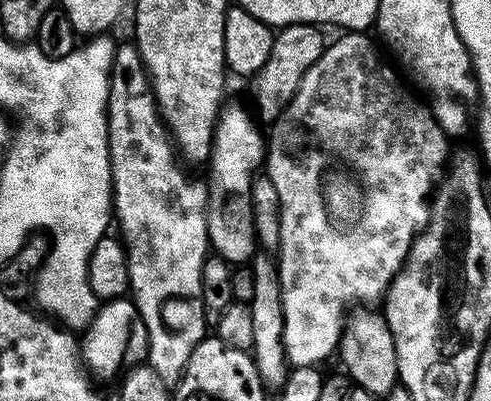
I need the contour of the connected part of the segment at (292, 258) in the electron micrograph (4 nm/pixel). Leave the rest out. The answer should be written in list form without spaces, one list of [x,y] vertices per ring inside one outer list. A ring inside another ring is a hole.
[[[352,31],[340,35],[343,36],[332,47],[330,44],[319,60],[303,75],[298,90],[291,101],[283,107],[274,124],[276,127],[271,135],[271,152],[268,150],[265,155],[265,175],[277,191],[279,209],[282,212],[282,229],[277,243],[283,248],[277,251],[277,262],[279,287],[283,290],[283,349],[292,368],[314,367],[322,364],[322,359],[336,354],[339,340],[343,335],[343,310],[346,309],[347,303],[371,305],[369,303],[374,299],[382,300],[386,296],[392,279],[407,262],[412,243],[426,228],[431,218],[433,192],[444,178],[443,162],[447,159],[449,137],[443,132],[443,126],[435,120],[430,106],[426,102],[423,104],[410,86],[405,88],[405,93],[401,93],[395,87],[395,83],[401,78],[400,72],[383,63],[374,41],[369,37],[370,34]],[[339,77],[343,79],[343,85],[355,83],[355,89],[359,89],[357,83],[361,83],[365,93],[371,91],[371,87],[375,91],[375,85],[381,81],[391,93],[391,107],[387,111],[391,111],[391,115],[395,115],[399,123],[383,129],[383,137],[389,139],[387,147],[391,147],[383,151],[391,151],[391,173],[403,171],[403,177],[387,175],[387,189],[381,195],[375,193],[381,191],[381,187],[373,187],[367,181],[365,171],[361,169],[367,161],[367,155],[363,151],[375,149],[369,143],[371,135],[367,135],[365,139],[357,139],[355,131],[345,131],[341,129],[341,125],[327,127],[323,123],[323,113],[329,109],[325,107],[325,103],[317,105],[315,97],[327,97],[319,93],[323,91],[319,83],[339,85]]]

